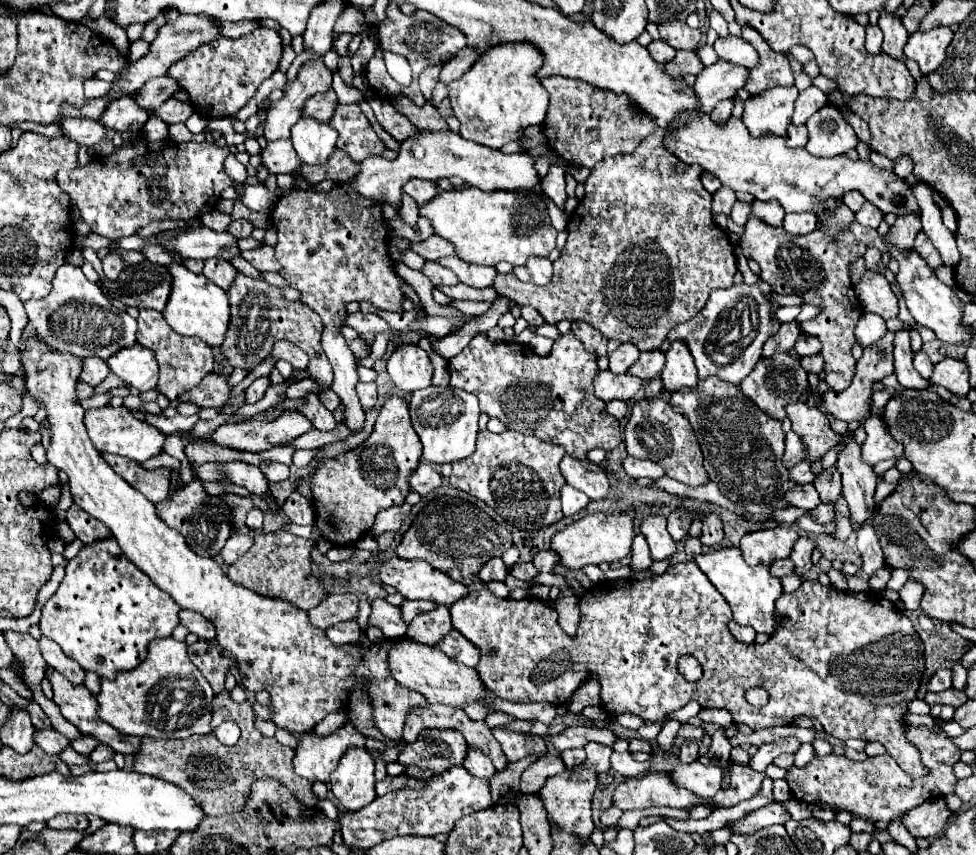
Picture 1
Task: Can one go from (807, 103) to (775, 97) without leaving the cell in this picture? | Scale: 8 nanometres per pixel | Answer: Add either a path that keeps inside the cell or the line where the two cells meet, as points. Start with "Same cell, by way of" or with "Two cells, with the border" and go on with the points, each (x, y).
Two cells, with the border (791, 123), (792, 116), (795, 112), (795, 103), (796, 100), (799, 98), (800, 91)

